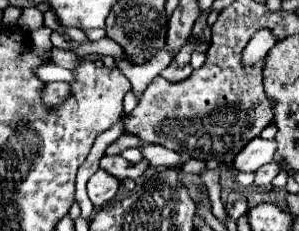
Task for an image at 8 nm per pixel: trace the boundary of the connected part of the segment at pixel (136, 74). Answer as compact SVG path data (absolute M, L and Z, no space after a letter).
M161 49L161 51L157 51L157 55L155 55L151 61L147 61L147 63L143 63L143 65L129 65L127 57L115 59L115 63L117 63L117 67L127 75L127 79L131 79L133 93L141 95L141 93L147 89L147 85L151 83L151 79L157 77L165 67L169 67L169 63L171 63L173 59L175 59L173 53L169 53L167 49Z

